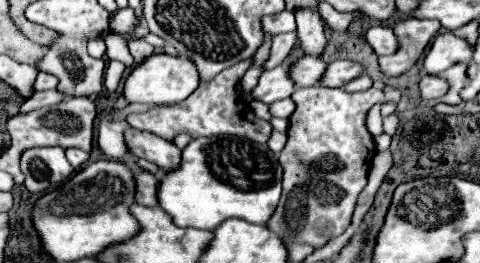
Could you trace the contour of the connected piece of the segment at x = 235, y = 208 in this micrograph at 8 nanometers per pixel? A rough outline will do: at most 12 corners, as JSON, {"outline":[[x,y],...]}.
{"outline":[[236,135],[196,137],[158,179],[180,227],[264,225],[278,157]]}

